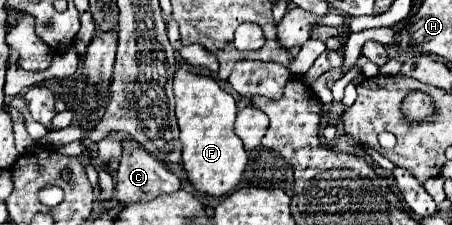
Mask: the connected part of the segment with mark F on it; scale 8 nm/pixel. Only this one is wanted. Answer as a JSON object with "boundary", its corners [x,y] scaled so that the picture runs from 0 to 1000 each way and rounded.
{"boundary":[[[412,293],[389,302],[385,338],[385,427],[389,427],[389,524],[398,560],[398,640],[403,640],[403,738],[416,764],[416,800],[429,818],[434,844],[465,862],[465,871],[496,871],[522,836],[540,773],[540,738],[549,720],[549,684],[535,649],[535,622],[522,604],[518,533],[522,533],[522,444],[482,382],[469,338],[420,320]]]}

